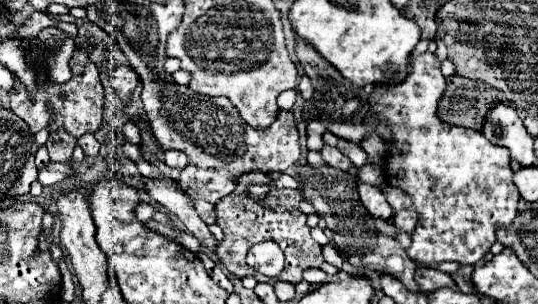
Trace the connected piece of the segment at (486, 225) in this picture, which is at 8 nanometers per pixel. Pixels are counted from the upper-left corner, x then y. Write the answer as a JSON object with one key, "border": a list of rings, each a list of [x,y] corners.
{"border":[[[427,51],[413,59],[411,73],[407,79],[399,85],[387,87],[381,91],[381,87],[375,87],[369,95],[369,107],[377,115],[377,127],[371,129],[365,121],[361,123],[337,123],[337,121],[325,121],[323,117],[317,117],[333,135],[347,139],[351,143],[361,143],[367,139],[373,131],[391,143],[387,155],[385,155],[385,169],[391,187],[399,187],[405,191],[419,213],[419,225],[417,231],[413,231],[411,247],[407,249],[407,255],[421,263],[441,263],[441,261],[455,261],[459,265],[475,265],[479,259],[489,253],[491,245],[495,243],[495,229],[507,227],[511,219],[517,215],[517,201],[519,191],[513,183],[513,171],[509,167],[509,151],[503,147],[497,147],[489,143],[479,131],[463,129],[457,125],[447,125],[441,119],[437,119],[437,105],[445,91],[445,77],[439,69],[439,59],[435,53]]]}

